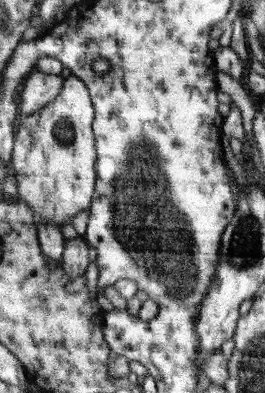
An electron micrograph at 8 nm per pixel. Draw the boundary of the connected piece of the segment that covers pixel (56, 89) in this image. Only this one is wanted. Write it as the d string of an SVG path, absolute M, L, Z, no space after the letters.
M33 70L29 78L24 81L21 92L21 102L18 105L21 117L37 113L39 109L54 101L55 97L62 92L64 81L65 78L61 75Z

